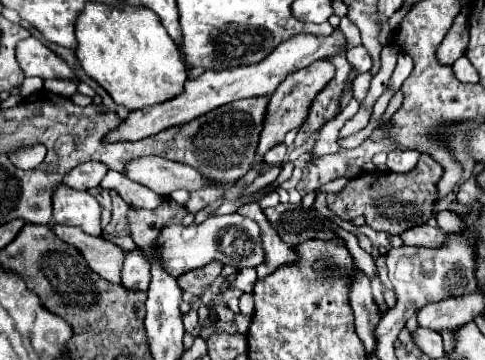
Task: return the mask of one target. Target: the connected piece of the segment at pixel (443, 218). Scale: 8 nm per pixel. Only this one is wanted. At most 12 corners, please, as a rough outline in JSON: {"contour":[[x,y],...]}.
{"contour":[[435,213],[437,225],[445,233],[461,229],[455,213]]}

